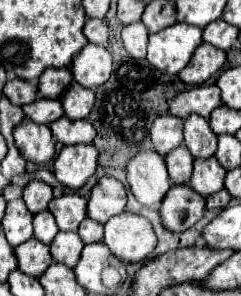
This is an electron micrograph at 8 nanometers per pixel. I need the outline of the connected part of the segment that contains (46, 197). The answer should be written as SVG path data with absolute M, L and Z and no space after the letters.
M31 180L27 186L25 186L25 192L23 192L23 200L27 204L27 208L37 214L41 210L47 210L47 204L51 202L53 198L53 192L51 192L51 186L41 182L41 180Z

